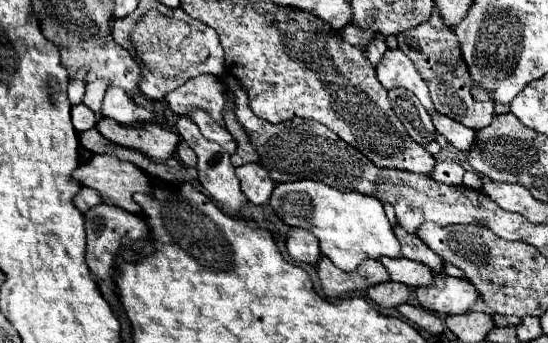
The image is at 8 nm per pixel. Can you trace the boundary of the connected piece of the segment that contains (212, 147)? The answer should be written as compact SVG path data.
M182 115L182 117L178 119L176 129L178 129L180 137L182 137L182 139L196 151L196 155L198 155L198 175L200 175L202 187L210 193L210 197L212 197L216 203L222 205L224 211L228 211L228 213L232 213L232 215L240 215L240 211L246 209L248 199L246 199L246 195L242 195L240 181L238 181L236 173L234 173L232 163L230 163L230 155L228 155L218 143L212 143L212 141L204 139L202 133L200 133L200 129L198 129L198 125L196 125L190 117L186 117L186 115Z

